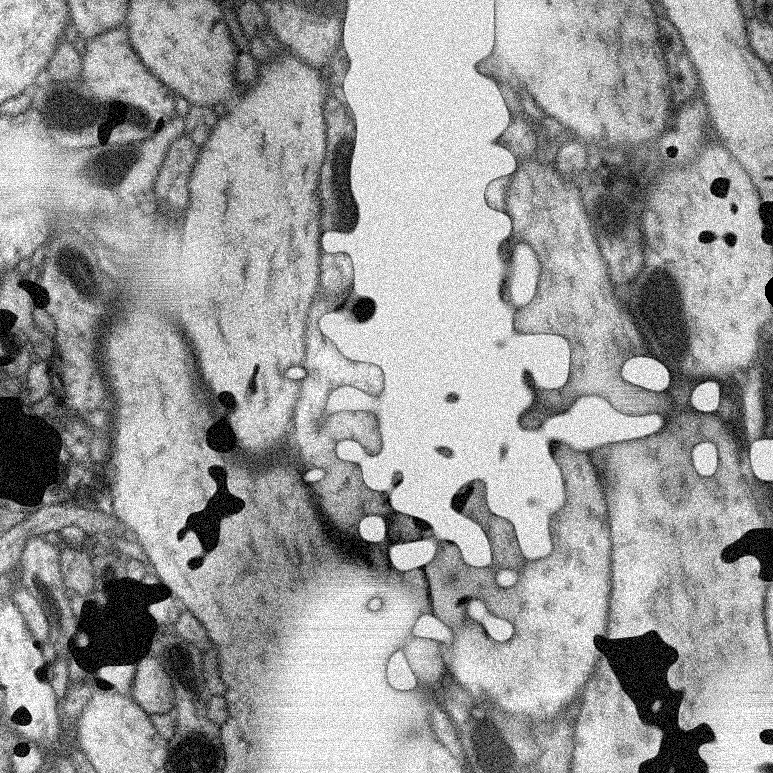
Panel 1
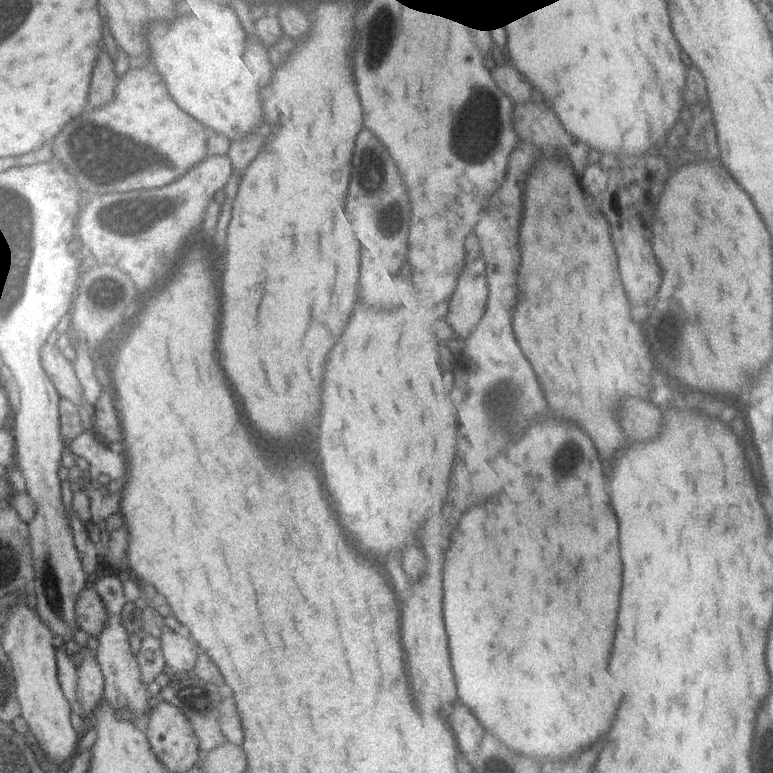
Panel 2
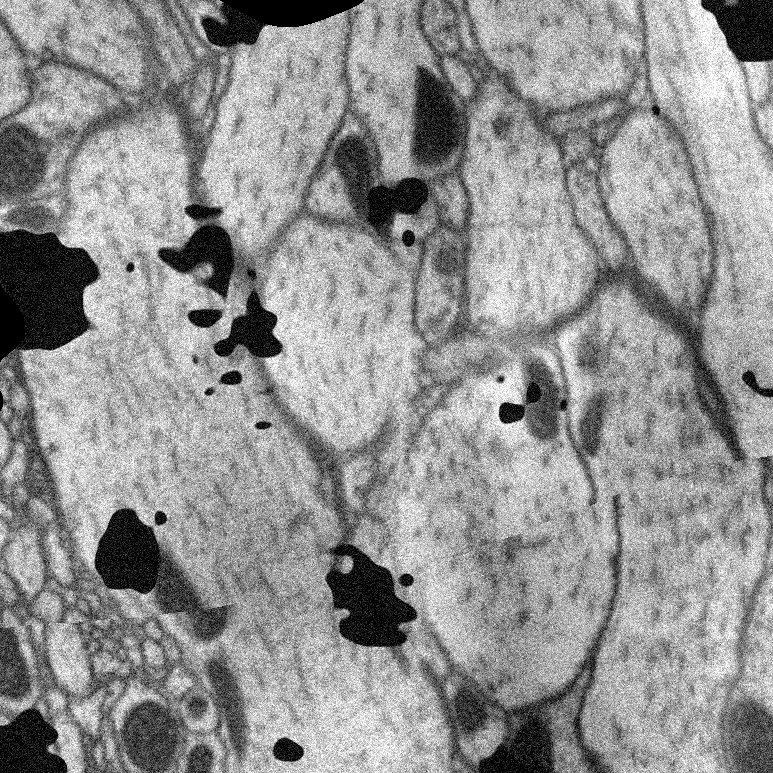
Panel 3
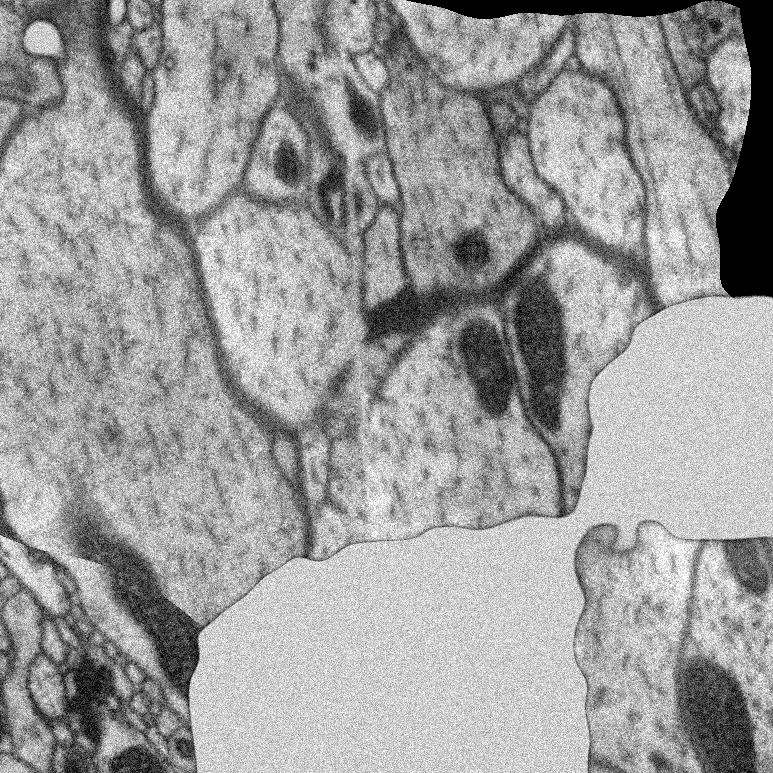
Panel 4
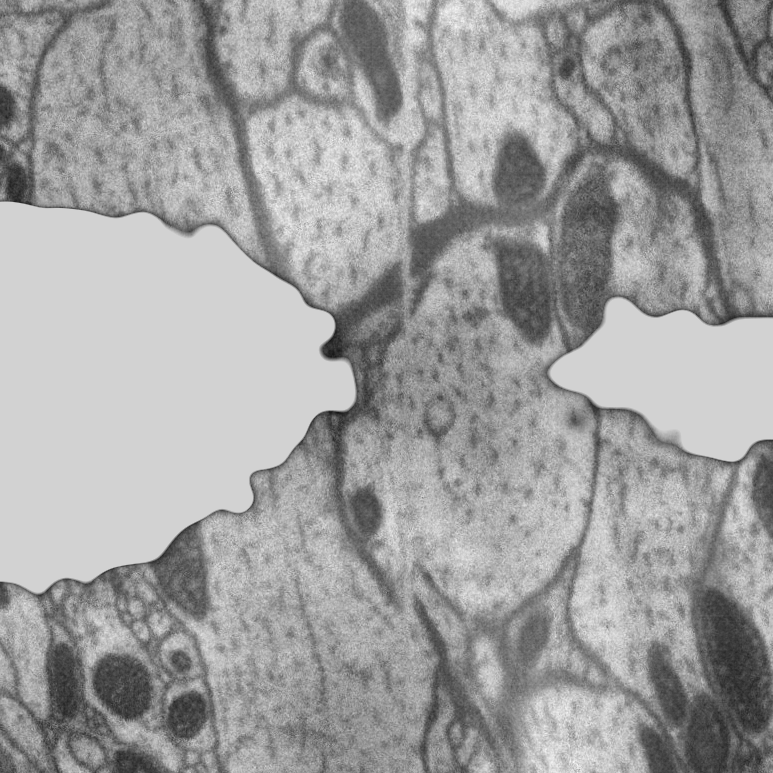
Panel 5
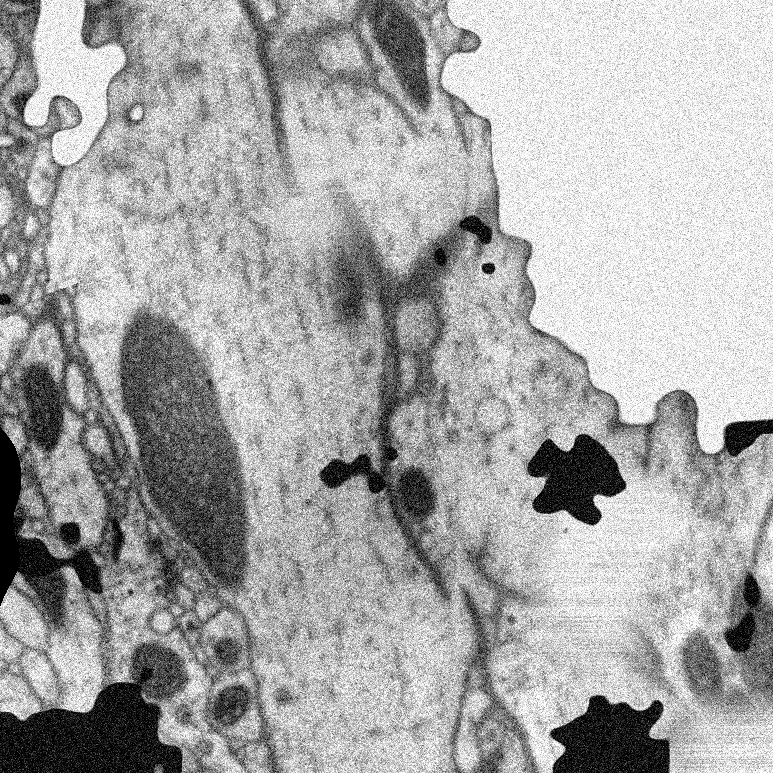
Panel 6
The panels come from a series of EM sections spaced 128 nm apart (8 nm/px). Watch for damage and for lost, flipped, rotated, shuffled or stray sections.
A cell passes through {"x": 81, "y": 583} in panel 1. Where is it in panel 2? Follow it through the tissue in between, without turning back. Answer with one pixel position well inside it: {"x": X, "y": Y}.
{"x": 92, "y": 615}

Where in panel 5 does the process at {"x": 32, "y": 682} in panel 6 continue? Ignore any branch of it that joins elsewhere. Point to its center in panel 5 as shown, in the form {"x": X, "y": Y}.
{"x": 13, "y": 719}

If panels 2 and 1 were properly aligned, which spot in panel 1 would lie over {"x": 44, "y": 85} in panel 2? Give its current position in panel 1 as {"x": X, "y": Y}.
{"x": 0, "y": 44}

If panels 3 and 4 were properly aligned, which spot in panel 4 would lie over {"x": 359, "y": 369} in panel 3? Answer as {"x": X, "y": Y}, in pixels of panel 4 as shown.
{"x": 317, "y": 377}

